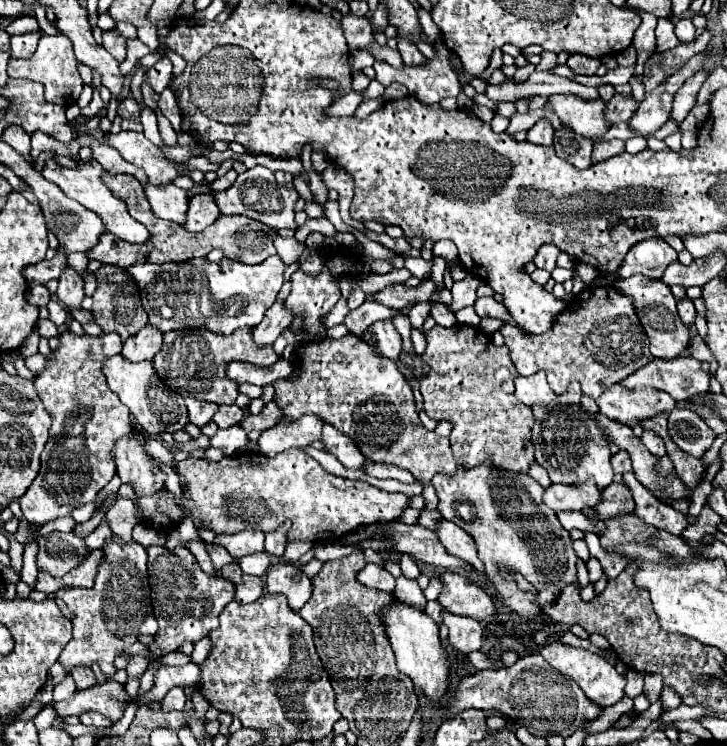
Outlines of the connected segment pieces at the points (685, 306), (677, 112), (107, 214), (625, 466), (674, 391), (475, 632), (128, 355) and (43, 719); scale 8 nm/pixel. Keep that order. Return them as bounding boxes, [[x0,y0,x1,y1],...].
[[678,300,696,328],[672,68,708,122],[40,156,150,244],[612,450,632,474],[622,354,710,400],[444,612,482,654],[122,324,162,362],[34,708,56,730]]

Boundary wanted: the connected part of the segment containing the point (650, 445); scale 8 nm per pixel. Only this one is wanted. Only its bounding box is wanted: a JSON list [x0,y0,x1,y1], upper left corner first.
[640,430,666,456]

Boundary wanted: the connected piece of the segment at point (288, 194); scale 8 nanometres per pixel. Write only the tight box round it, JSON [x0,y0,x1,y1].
[214,166,300,230]

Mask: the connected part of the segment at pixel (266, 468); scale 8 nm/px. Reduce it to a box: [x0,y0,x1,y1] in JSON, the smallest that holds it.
[178,450,410,542]

